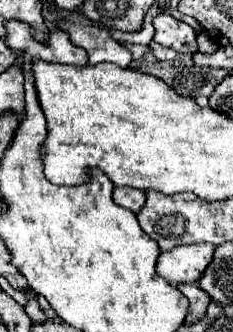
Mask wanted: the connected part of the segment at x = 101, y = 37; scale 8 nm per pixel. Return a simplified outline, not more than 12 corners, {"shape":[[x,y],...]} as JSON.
{"shape":[[62,23],[88,65],[130,67],[132,53],[106,29]]}

